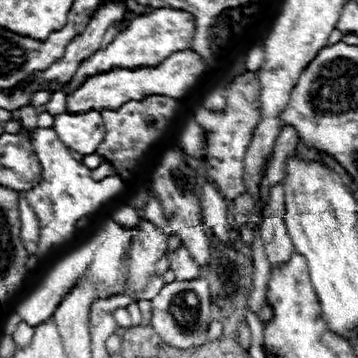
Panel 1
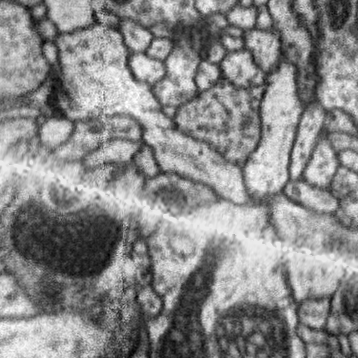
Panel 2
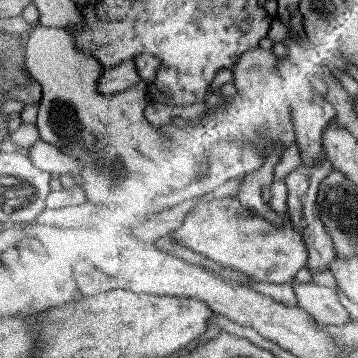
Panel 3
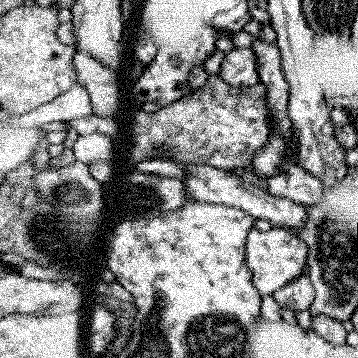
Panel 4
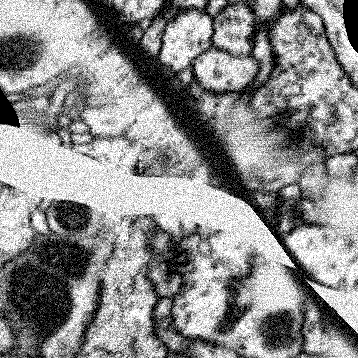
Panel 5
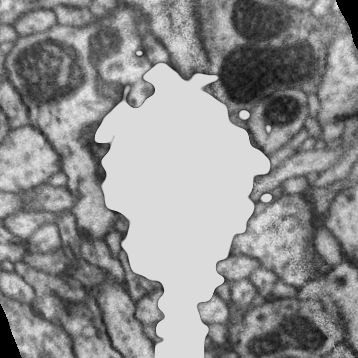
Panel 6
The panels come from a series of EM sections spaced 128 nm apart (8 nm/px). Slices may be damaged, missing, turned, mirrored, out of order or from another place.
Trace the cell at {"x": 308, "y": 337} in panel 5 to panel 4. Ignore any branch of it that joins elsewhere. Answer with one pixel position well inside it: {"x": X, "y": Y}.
{"x": 298, "y": 296}

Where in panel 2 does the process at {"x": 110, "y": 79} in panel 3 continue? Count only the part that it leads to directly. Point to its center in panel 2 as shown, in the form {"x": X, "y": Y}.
{"x": 148, "y": 70}

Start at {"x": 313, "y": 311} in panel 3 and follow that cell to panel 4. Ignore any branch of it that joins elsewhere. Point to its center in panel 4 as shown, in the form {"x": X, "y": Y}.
{"x": 331, "y": 330}

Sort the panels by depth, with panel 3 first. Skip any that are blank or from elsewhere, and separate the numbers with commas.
3, 1, 4, 2, 6, 5

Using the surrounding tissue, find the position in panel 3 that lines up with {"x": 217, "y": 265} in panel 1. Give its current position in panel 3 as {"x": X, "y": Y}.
{"x": 68, "y": 232}

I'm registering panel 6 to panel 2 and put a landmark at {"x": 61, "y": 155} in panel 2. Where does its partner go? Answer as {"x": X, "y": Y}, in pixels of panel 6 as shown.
{"x": 287, "y": 153}

